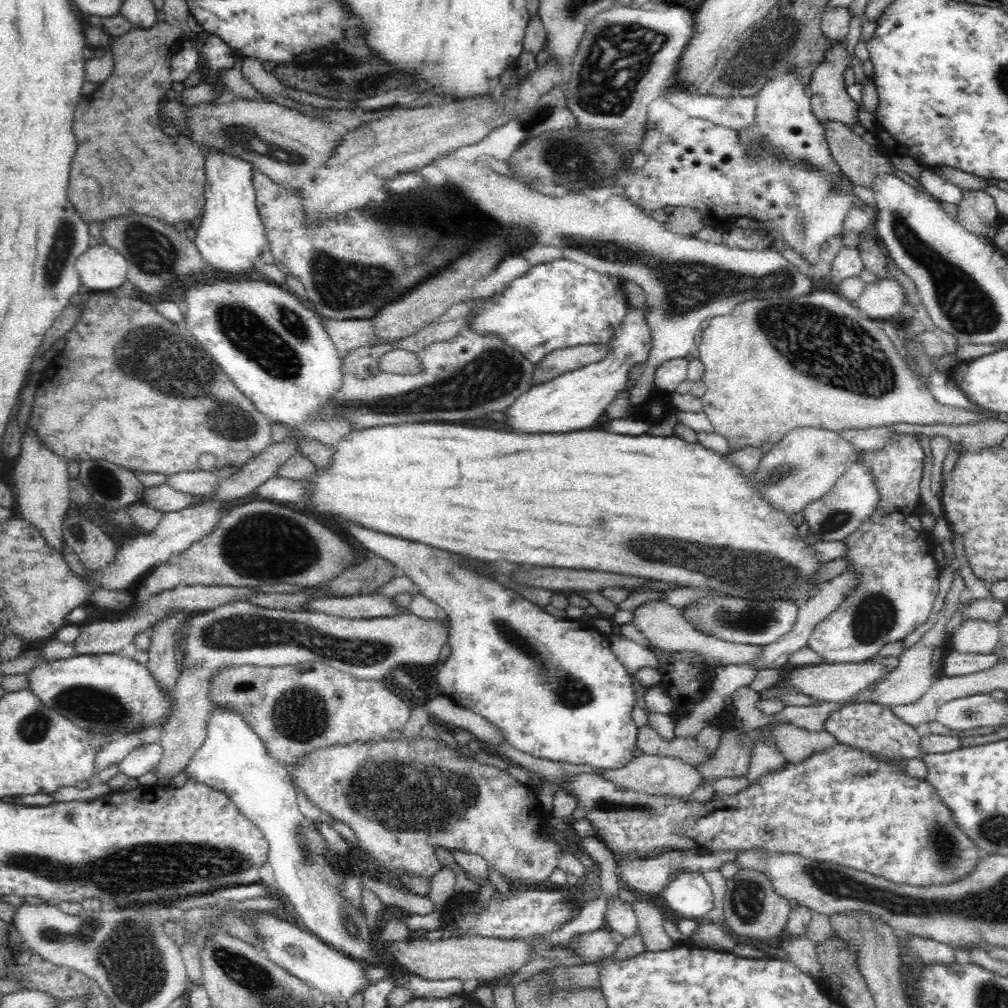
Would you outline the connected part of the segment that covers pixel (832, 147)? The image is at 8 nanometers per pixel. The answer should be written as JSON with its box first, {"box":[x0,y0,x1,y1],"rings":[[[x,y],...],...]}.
{"box":[825,121,897,191],"rings":[[[826,121],[825,123],[825,138],[832,158],[838,163],[838,166],[846,174],[854,185],[864,186],[873,191],[875,187],[875,178],[878,175],[894,175],[897,177],[896,170],[891,164],[889,156],[878,154],[872,145],[862,140],[862,137],[850,131],[847,125],[836,121]]]}

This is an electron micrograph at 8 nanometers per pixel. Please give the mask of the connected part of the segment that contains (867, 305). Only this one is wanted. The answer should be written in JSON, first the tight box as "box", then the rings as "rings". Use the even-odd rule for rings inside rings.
{"box":[853,279,905,320],"rings":[[[894,279],[878,280],[865,284],[858,302],[853,302],[860,311],[873,320],[888,320],[904,309],[905,298],[902,286]]]}

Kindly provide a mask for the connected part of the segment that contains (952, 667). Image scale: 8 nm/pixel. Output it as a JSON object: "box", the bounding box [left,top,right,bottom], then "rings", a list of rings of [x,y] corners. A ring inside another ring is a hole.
{"box":[941,650,997,677],"rings":[[[953,650],[943,654],[941,659],[942,676],[953,677],[972,674],[997,663],[994,652],[983,655],[978,653],[964,653],[962,650]]]}

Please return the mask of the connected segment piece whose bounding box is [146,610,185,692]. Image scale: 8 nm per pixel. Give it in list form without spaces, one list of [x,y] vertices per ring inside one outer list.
[[[184,610],[168,612],[162,620],[156,620],[151,629],[148,646],[149,661],[146,665],[159,687],[166,692],[173,692],[179,676],[176,650],[173,647],[176,641],[176,632],[180,628],[178,613],[184,614],[184,612]]]

